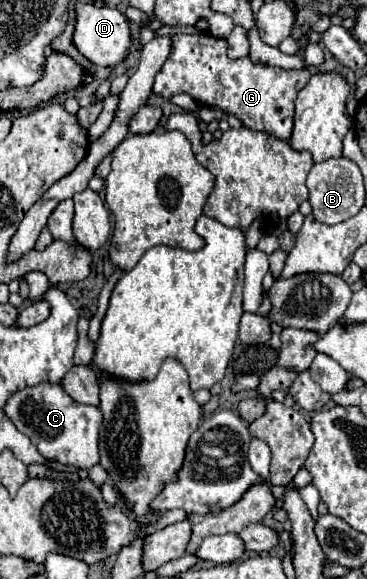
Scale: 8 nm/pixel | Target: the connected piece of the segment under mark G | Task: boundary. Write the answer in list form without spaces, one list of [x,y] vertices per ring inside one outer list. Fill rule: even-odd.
[[[176,34],[172,36],[172,50],[160,72],[154,80],[154,94],[160,94],[162,98],[172,98],[174,94],[190,94],[196,102],[212,108],[220,108],[226,114],[234,114],[242,124],[256,132],[266,132],[280,140],[290,140],[292,128],[294,128],[294,100],[300,88],[310,80],[310,70],[282,70],[266,64],[252,64],[248,58],[240,60],[228,60],[226,56],[226,40],[214,38],[210,34]]]

